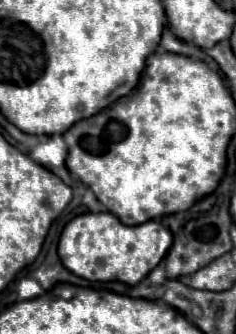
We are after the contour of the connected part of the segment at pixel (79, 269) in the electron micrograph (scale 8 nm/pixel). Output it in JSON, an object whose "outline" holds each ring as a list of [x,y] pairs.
{"outline":[[[83,213],[71,219],[59,239],[61,263],[75,275],[87,281],[121,281],[137,285],[169,251],[173,235],[157,221],[127,227],[113,213]]]}

